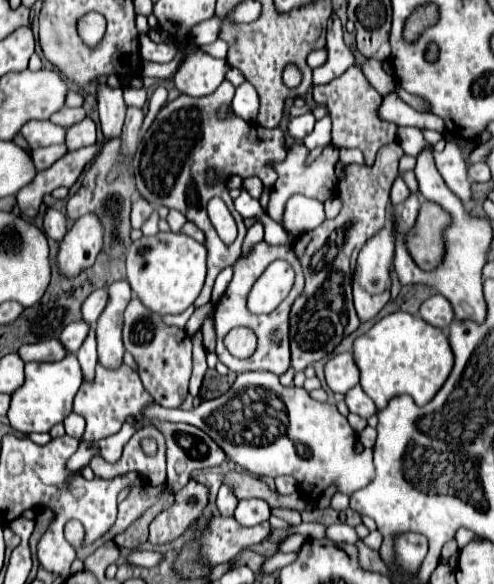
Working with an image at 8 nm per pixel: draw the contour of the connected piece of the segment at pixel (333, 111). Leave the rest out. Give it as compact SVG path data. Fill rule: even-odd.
M359 67L347 69L341 77L337 77L337 81L331 81L321 87L313 87L313 99L315 99L315 103L325 105L329 109L329 115L333 119L331 143L339 149L341 147L357 147L363 153L367 167L373 165L375 155L383 145L395 141L397 125L383 121L379 117L379 105L381 105L383 97L369 85L369 81L365 79L365 75Z

